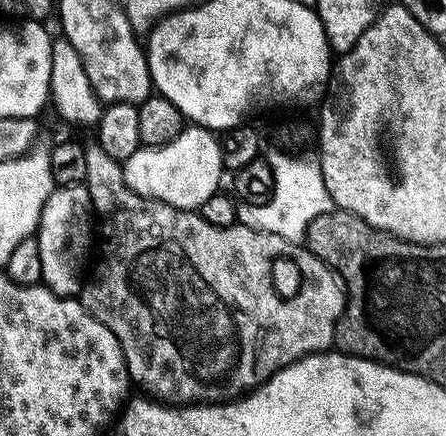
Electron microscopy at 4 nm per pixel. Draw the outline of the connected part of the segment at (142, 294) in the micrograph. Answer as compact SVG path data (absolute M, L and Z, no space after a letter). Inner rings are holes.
M95 143L89 144L86 148L86 179L83 184L88 187L88 194L92 200L92 208L95 216L98 218L99 240L101 237L104 242L101 245L99 242L98 253L100 249L100 262L97 263L96 270L93 273L91 270L90 276L85 280L78 294L78 300L91 317L98 319L98 323L102 323L111 331L114 339L118 339L118 343L124 352L124 362L128 364L129 378L135 384L137 381L148 392L145 394L149 398L155 399L157 402L169 407L195 407L198 405L232 403L259 389L261 385L271 380L276 373L287 368L288 365L293 365L295 361L301 361L303 357L311 357L314 353L323 353L333 348L336 339L336 325L340 322L341 315L344 314L346 293L336 274L324 262L319 261L317 257L312 260L312 279L310 279L310 285L304 285L304 277L300 275L298 267L296 267L296 277L290 277L286 281L284 271L294 263L294 255L296 255L296 259L300 257L300 253L305 248L303 244L282 239L282 235L278 235L277 233L258 231L239 223L230 227L214 227L212 223L206 223L206 219L202 219L199 212L191 209L175 209L161 201L155 201L149 197L138 195L134 191L130 191L130 187L124 179L124 170L121 162L110 159L110 155L106 155L106 151L102 151L102 147ZM276 253L282 253L282 255L276 257L270 263L270 285L268 285L268 261ZM240 273L254 273L256 275L256 279L254 279L256 281L254 291L246 297L250 313L254 315L254 321L252 321L254 325L244 323L244 295L240 297ZM298 291L300 291L300 299L296 299L296 305L288 305L290 303L288 299L294 297ZM170 299L174 299L174 301L178 301L178 303L182 303L182 305L186 305L186 307L190 307L194 311L200 311L200 313L230 313L230 311L236 311L240 325L168 325L168 305L170 305Z

